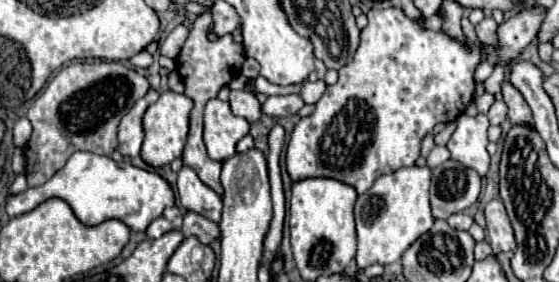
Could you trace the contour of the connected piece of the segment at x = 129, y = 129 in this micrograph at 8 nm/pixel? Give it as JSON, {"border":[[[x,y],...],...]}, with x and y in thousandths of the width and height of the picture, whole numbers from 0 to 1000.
{"border":[[[250,348],[240,383],[218,418],[215,461],[211,461],[211,532],[218,539],[222,560],[243,560],[250,553],[250,518],[258,496],[258,461],[254,461],[254,411],[268,369]]]}

